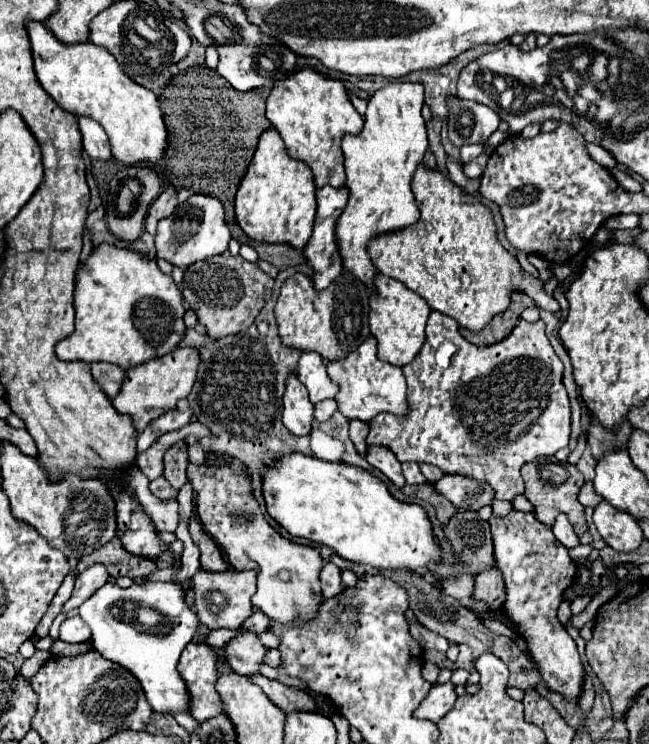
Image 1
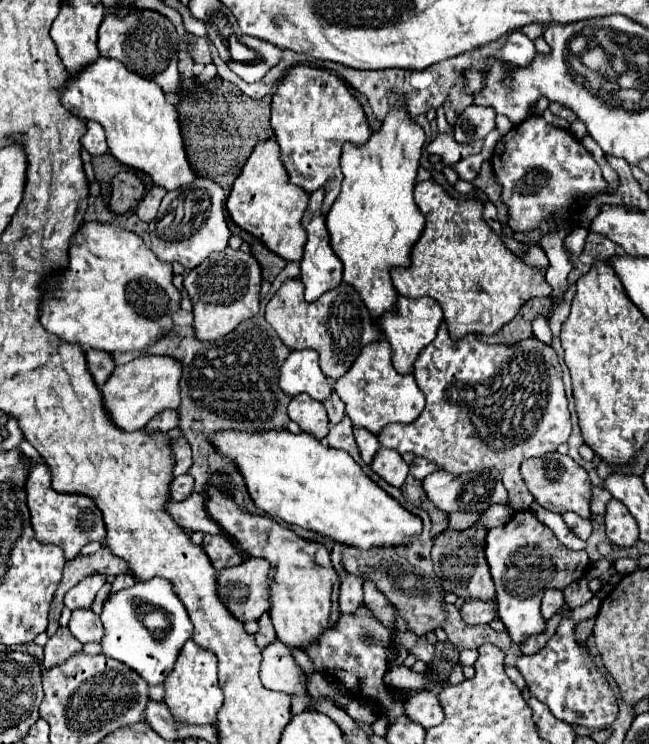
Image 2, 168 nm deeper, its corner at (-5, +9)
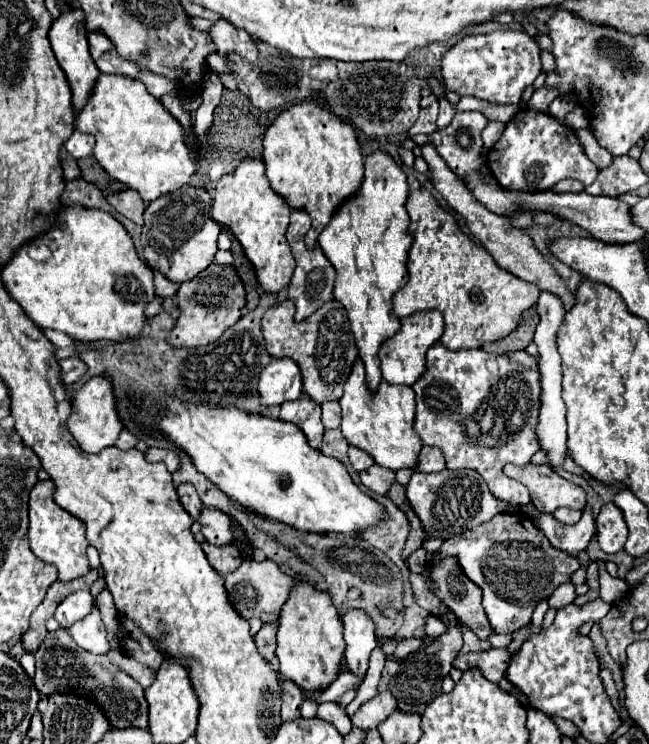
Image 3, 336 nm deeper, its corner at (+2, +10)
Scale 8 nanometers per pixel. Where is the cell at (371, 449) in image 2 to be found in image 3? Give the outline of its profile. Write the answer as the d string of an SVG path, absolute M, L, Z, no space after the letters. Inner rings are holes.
M350 446L350 448L348 448L348 456L350 456L350 464L352 464L352 468L354 468L356 472L362 472L364 468L368 468L368 466L374 464L372 456L368 456L364 450L360 450L360 448L356 448L356 446Z

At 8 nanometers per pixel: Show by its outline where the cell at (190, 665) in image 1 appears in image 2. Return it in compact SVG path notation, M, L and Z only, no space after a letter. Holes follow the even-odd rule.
M189 639L183 645L173 671L167 675L163 701L167 703L177 725L183 725L183 723L191 723L191 725L215 723L217 711L223 703L223 691L221 691L219 681L217 681L217 657L211 651L199 647L197 643L193 643Z

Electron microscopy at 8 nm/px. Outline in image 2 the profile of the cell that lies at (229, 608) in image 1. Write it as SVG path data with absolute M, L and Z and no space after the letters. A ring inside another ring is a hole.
M245 559L237 567L219 571L219 597L239 621L255 621L271 609L269 603L269 563L265 559Z

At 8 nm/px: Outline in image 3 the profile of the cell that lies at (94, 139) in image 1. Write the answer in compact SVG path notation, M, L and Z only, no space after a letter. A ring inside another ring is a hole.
M74 130L74 134L66 140L66 150L78 160L78 158L86 158L92 154L92 148L94 148L94 136L92 134L86 134L86 132L80 132L80 130Z

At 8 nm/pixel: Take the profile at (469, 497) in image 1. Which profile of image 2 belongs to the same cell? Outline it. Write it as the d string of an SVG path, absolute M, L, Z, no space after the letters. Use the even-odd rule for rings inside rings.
M439 469L439 471L431 473L427 479L423 479L423 489L425 489L427 497L431 497L431 503L437 505L437 509L441 509L443 513L453 513L453 511L483 513L493 503L501 503L501 505L509 503L507 489L503 487L501 477L495 469L473 471L473 473L465 473L465 475L451 475L451 473Z

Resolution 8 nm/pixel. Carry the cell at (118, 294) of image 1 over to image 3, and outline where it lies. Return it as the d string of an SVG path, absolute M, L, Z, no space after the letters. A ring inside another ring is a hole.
M62 208L56 224L36 242L52 250L48 262L32 260L28 244L2 268L4 286L42 330L58 330L78 342L124 342L142 334L146 306L156 298L154 270L138 258L132 236L108 212Z

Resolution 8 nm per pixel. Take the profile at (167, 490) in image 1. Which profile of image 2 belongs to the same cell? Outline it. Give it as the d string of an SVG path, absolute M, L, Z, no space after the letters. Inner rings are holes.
M189 473L173 479L173 483L171 483L171 499L173 501L185 501L191 493L193 493L193 477Z

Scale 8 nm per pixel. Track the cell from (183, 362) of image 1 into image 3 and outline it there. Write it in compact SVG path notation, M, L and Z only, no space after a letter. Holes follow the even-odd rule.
M92 376L84 388L74 396L74 410L68 422L68 430L72 432L72 436L78 440L78 444L86 450L86 452L100 452L106 446L112 446L116 442L116 438L120 436L120 432L124 430L124 424L120 420L116 402L114 402L114 388L112 388L112 380L108 380L106 376Z

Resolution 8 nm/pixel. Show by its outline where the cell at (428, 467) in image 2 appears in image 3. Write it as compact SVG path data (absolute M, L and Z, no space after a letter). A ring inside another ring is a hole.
M422 446L420 454L418 454L418 462L416 462L416 472L440 472L444 468L444 456L438 448L432 446Z

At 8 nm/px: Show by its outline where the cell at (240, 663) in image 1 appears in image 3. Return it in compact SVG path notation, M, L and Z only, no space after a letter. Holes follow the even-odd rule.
M274 670L274 674L278 676L280 688L282 688L282 694L280 694L280 698L282 698L282 720L294 720L300 716L302 690L292 680L284 680L278 670Z

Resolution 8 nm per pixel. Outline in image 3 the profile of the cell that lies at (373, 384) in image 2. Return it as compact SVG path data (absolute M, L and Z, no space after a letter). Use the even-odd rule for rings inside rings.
M358 358L344 384L340 406L342 406L340 430L352 446L358 446L364 452L368 452L374 458L374 462L384 468L390 468L390 470L414 468L416 456L422 444L412 430L416 402L414 402L414 390L410 386L404 386L404 384L396 386L382 380L378 390L370 390L364 376L364 364Z

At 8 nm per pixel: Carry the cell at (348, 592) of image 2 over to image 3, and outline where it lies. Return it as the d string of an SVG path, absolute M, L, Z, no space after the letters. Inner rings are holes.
M350 608L342 616L342 624L344 624L344 642L346 642L344 658L348 670L358 676L364 676L368 670L368 658L372 650L378 646L374 634L374 622L364 610Z

